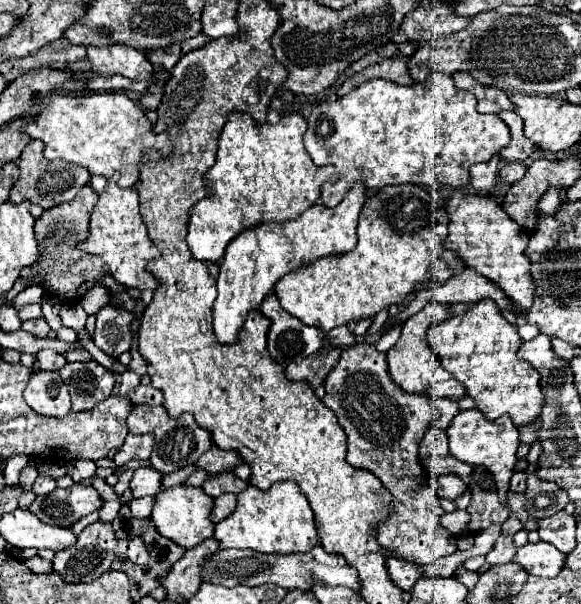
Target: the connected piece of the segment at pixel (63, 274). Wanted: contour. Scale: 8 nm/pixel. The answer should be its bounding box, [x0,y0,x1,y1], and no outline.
[21,184,109,302]

